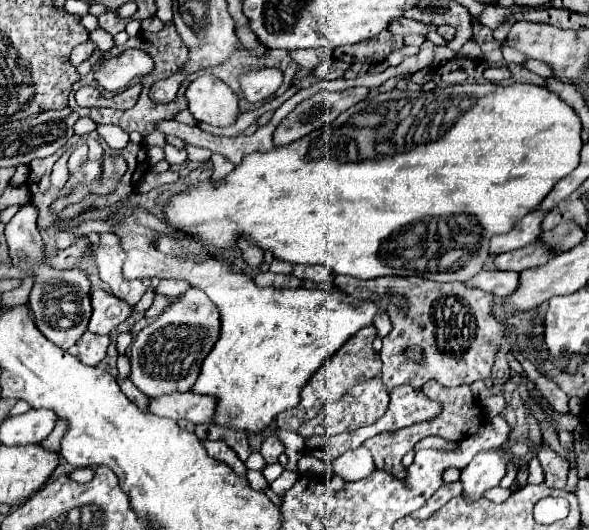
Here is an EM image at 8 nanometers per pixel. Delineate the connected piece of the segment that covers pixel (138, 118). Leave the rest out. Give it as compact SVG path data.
M89 73L89 75L81 77L81 79L73 85L73 93L69 95L69 107L71 107L73 111L77 111L81 117L85 117L85 115L91 117L95 123L113 123L113 125L119 125L119 127L121 127L123 131L127 131L127 133L139 131L143 137L147 137L149 133L155 131L155 127L157 127L159 121L173 119L179 111L183 111L183 109L187 108L188 103L185 98L185 91L187 85L189 85L197 75L199 75L199 73L185 75L183 85L181 85L181 89L179 89L179 93L177 93L177 101L167 103L167 105L157 105L157 103L153 103L153 101L149 99L149 89L145 89L145 91L141 93L137 105L135 105L133 109L127 109L127 111L121 113L121 111L115 111L115 109L97 109L97 107L95 107L95 109L81 109L81 107L75 103L73 95L75 95L75 91L77 91L81 85L97 85L97 83L93 81L93 75Z

